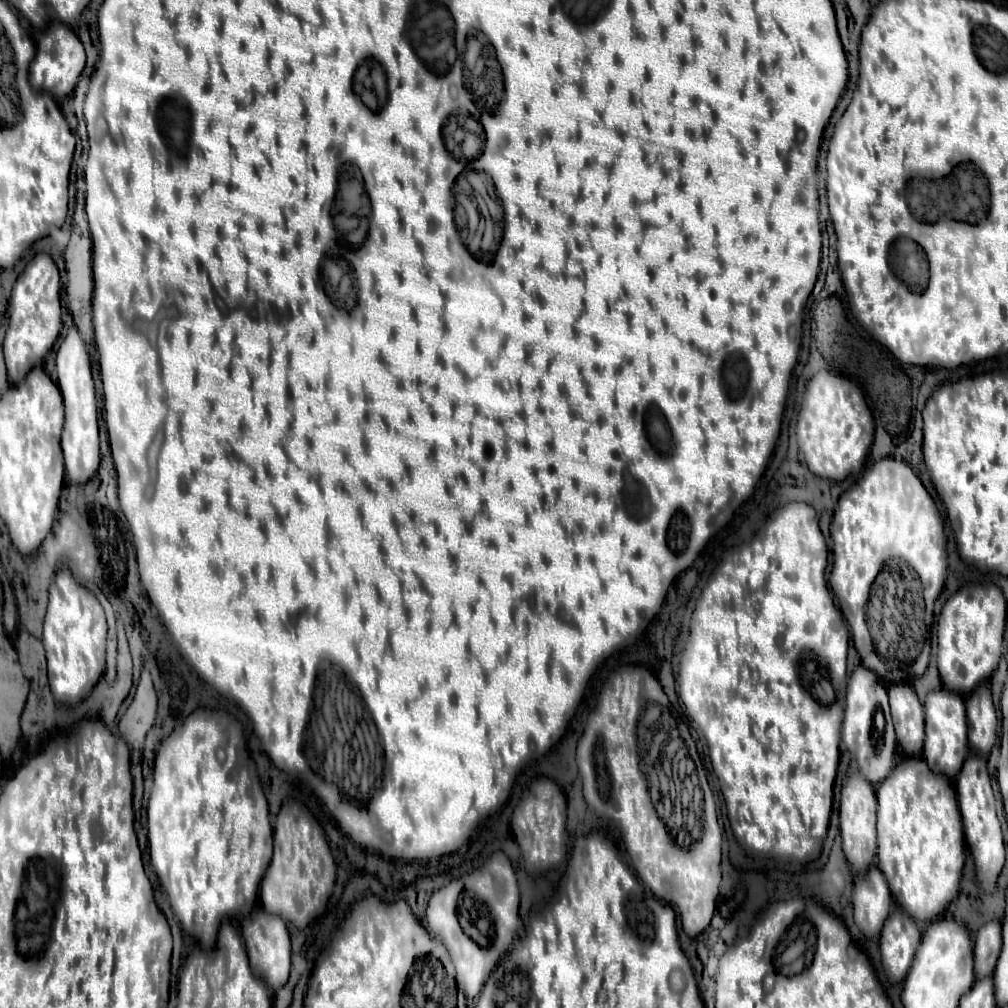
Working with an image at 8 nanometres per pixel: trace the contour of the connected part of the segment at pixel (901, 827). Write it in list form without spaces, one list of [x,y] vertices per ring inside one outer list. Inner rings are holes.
[[[901,757],[875,793],[879,801],[877,865],[885,873],[893,897],[917,923],[941,915],[955,899],[965,867],[965,837],[961,837],[961,813],[957,813],[957,795],[951,781],[933,773],[923,757]]]

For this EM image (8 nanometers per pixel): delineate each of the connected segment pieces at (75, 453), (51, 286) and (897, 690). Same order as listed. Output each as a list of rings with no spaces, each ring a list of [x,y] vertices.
[[[71,327],[63,337],[57,349],[57,375],[59,389],[65,401],[65,425],[61,433],[61,447],[65,455],[65,471],[69,483],[83,483],[93,477],[99,467],[99,429],[97,429],[97,399],[95,385],[91,373],[91,357],[85,341],[81,341],[81,333],[77,327]]]
[[[37,253],[27,265],[25,271],[17,277],[11,301],[9,301],[9,327],[3,343],[5,363],[9,371],[9,379],[13,383],[21,383],[31,367],[43,363],[43,357],[53,347],[59,331],[61,331],[61,297],[59,297],[61,281],[55,261],[47,253]]]
[[[899,683],[889,687],[891,715],[901,749],[907,755],[921,755],[925,737],[925,713],[913,685]]]

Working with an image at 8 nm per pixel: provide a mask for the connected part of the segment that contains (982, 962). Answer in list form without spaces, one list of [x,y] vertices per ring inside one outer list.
[[[991,919],[977,931],[975,937],[975,977],[993,975],[997,957],[1001,953],[1001,921]]]

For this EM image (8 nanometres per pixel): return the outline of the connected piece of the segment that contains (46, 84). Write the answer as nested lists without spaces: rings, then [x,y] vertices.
[[[49,25],[49,29],[45,29],[45,33],[37,41],[35,59],[29,65],[29,83],[39,91],[51,93],[55,99],[63,99],[75,89],[83,65],[85,51],[73,29],[69,29],[67,25]]]

